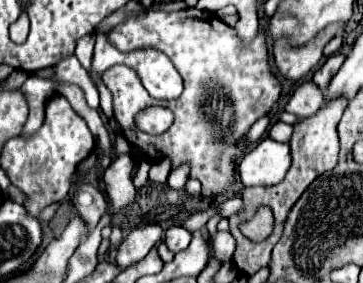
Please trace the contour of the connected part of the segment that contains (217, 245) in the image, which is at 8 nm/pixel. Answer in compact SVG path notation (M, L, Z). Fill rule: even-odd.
M219 231L213 237L213 249L215 249L215 257L221 262L230 261L235 251L235 239L229 231Z

